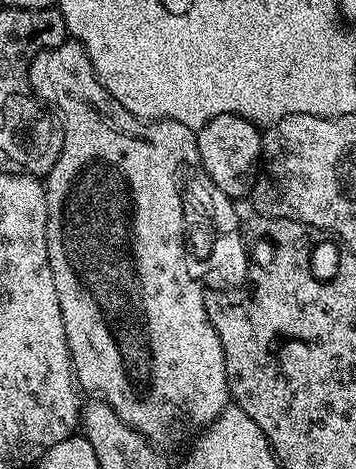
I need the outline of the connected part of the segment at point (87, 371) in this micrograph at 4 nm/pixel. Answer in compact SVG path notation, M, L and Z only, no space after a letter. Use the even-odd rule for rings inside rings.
M68 38L60 46L51 48L49 52L39 52L37 58L30 64L30 85L34 95L39 100L49 105L51 109L56 110L64 130L64 146L62 147L60 158L56 158L56 166L52 166L50 173L44 177L46 201L48 202L48 226L46 229L48 230L48 258L52 266L52 278L56 282L56 298L60 298L60 314L64 318L64 334L70 347L70 363L74 370L77 387L83 393L91 392L89 394L91 397L103 400L108 406L112 406L112 410L116 410L116 414L120 414L120 418L125 424L135 428L151 444L163 446L162 444L184 443L183 445L185 445L187 442L193 441L199 434L205 432L209 428L210 423L228 407L231 399L228 378L226 377L226 363L224 362L224 346L220 346L220 334L216 334L216 330L208 318L206 296L198 296L198 284L194 284L194 280L190 280L190 268L186 268L186 256L182 256L182 224L178 224L178 212L182 212L182 200L223 200L226 196L218 189L216 182L212 182L212 178L208 178L208 174L200 162L200 150L198 149L198 138L195 129L184 126L175 120L142 120L138 116L133 116L128 110L124 110L124 106L120 106L120 102L116 102L116 98L112 98L112 94L108 94L106 87L98 81L98 76L94 73L94 67L84 50L84 46L78 43L77 40Z

